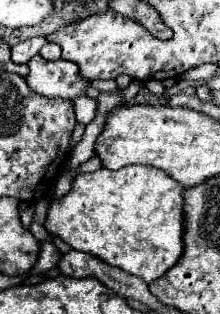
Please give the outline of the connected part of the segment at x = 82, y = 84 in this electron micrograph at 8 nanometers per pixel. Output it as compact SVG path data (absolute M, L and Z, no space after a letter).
M34 55L28 61L28 67L30 73L26 81L30 89L50 99L74 101L76 97L86 95L86 89L90 87L90 81L78 75L78 65L64 59L46 61L42 59L42 55Z

